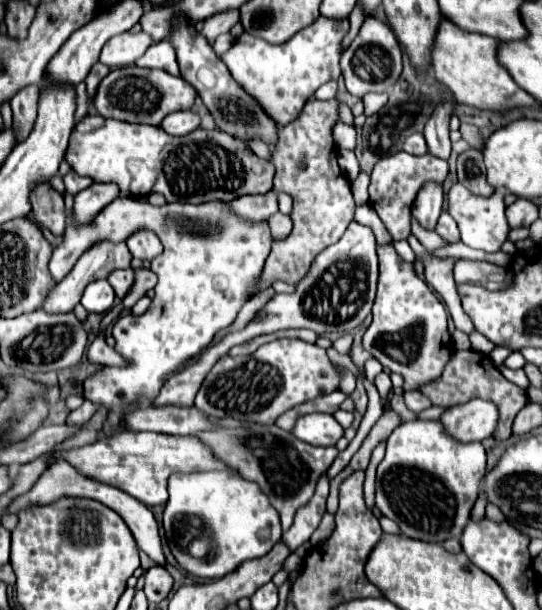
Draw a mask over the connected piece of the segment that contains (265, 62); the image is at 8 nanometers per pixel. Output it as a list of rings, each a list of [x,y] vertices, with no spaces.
[[[317,17],[311,25],[295,33],[287,43],[271,45],[263,39],[243,33],[227,51],[227,67],[233,79],[247,89],[265,109],[279,121],[279,127],[291,123],[305,101],[327,81],[341,75],[339,67],[339,45],[343,35],[349,31],[347,19]]]

